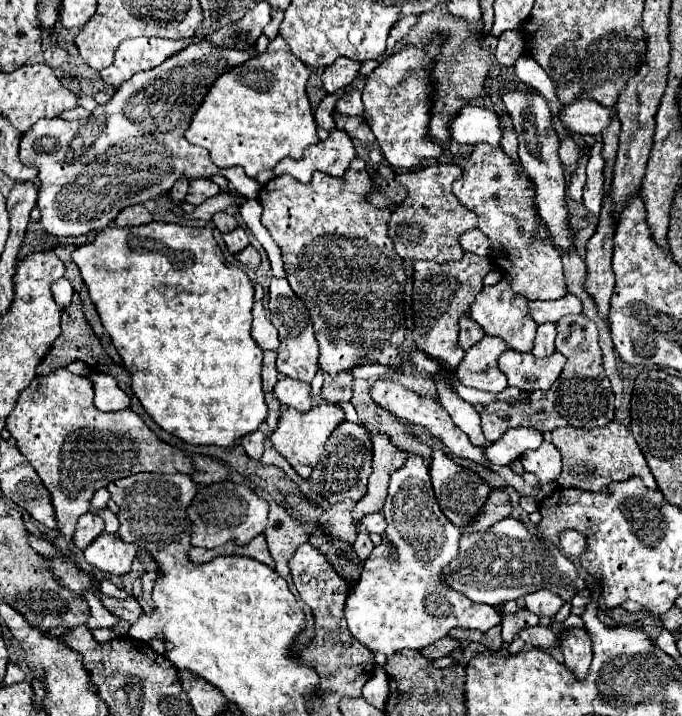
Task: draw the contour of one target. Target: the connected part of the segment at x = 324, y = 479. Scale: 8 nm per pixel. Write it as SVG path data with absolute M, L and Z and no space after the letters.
M344 420L342 426L338 426L330 434L328 442L324 444L324 448L326 448L326 454L320 456L320 462L314 466L312 474L308 476L312 492L318 498L326 500L328 504L340 502L340 494L352 494L352 500L360 500L366 494L368 476L372 472L372 468L370 468L372 442L370 442L368 432L364 430L364 426Z

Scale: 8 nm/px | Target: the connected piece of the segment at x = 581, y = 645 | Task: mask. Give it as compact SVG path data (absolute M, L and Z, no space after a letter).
M568 628L560 634L560 650L564 654L564 664L578 676L588 674L592 662L592 642L590 636L580 628Z

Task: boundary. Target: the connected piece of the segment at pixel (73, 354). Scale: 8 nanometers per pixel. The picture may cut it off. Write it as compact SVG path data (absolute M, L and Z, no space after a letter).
M74 294L72 304L70 304L68 308L64 308L64 310L62 310L62 334L56 338L56 342L52 344L52 350L44 356L44 360L42 360L42 362L40 362L40 366L36 368L36 374L40 374L40 376L50 374L52 370L64 368L64 366L68 366L70 362L76 362L76 360L80 360L80 362L88 364L88 366L90 366L90 370L104 372L104 374L110 374L112 378L116 378L118 386L120 386L120 388L130 396L130 400L132 400L130 408L132 408L132 410L136 410L138 414L140 414L140 412L144 412L144 408L140 406L138 398L136 398L136 396L132 394L132 390L130 390L130 374L128 374L124 368L120 368L120 366L116 366L116 364L112 362L112 358L110 358L110 356L106 354L106 350L102 348L100 340L94 336L94 332L92 332L90 324L86 322L84 312L82 312L82 302L80 302L80 296L78 296L78 294Z

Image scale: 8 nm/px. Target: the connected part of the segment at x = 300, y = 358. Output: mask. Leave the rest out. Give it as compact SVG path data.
M272 278L268 308L270 308L270 322L276 326L278 338L280 338L280 346L276 350L278 352L278 360L276 360L278 372L286 374L288 378L310 384L312 378L316 376L316 372L320 370L320 366L318 366L318 342L314 338L310 314L308 314L306 306L300 302L300 298L296 298L296 294L292 292L286 278Z

